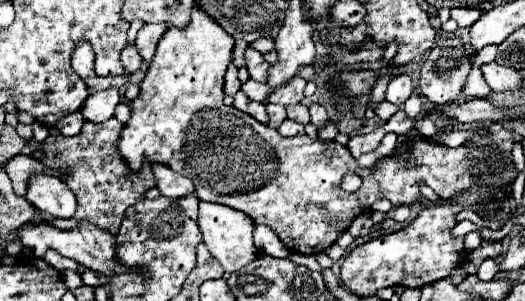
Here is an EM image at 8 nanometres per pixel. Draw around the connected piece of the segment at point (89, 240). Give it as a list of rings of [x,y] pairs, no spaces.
[[[26,223],[20,229],[20,241],[22,241],[24,247],[30,247],[36,257],[44,257],[46,249],[56,249],[60,255],[70,257],[76,263],[80,263],[80,265],[84,265],[84,267],[88,267],[92,271],[104,273],[104,275],[126,271],[126,267],[122,267],[116,261],[116,253],[114,253],[114,241],[116,241],[116,237],[110,235],[108,231],[100,231],[98,227],[94,227],[90,223],[78,223],[78,227],[74,227],[70,231],[60,231],[60,229],[52,227],[52,225],[46,225],[46,223],[40,223],[40,225]]]

